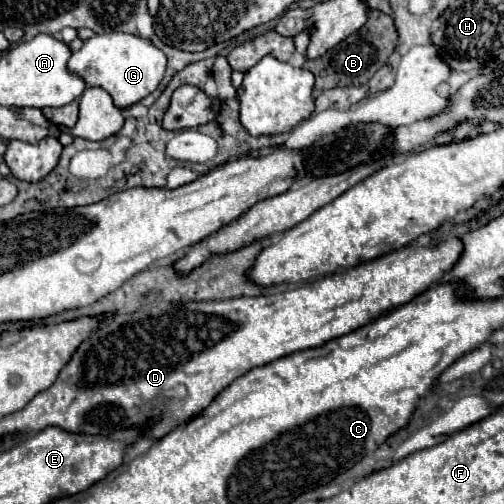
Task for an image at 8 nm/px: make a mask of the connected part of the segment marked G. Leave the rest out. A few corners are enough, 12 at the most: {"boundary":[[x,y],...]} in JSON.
{"boundary":[[86,39],[68,71],[126,109],[158,87],[166,57],[148,39]]}

